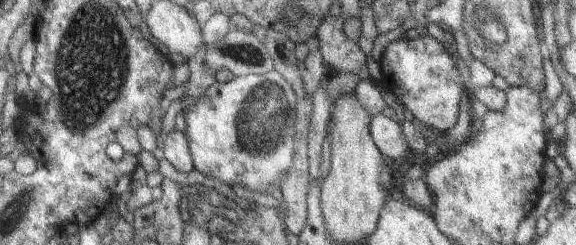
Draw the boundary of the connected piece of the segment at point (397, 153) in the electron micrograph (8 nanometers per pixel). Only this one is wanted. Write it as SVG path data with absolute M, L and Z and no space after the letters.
M381 113L372 117L368 126L369 136L378 146L379 152L398 161L403 158L407 150L401 122L400 119L390 119Z

